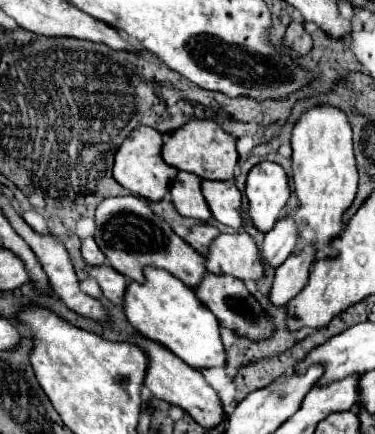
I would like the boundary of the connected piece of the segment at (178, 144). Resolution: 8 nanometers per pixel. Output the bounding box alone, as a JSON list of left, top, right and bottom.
[163,120,237,180]

